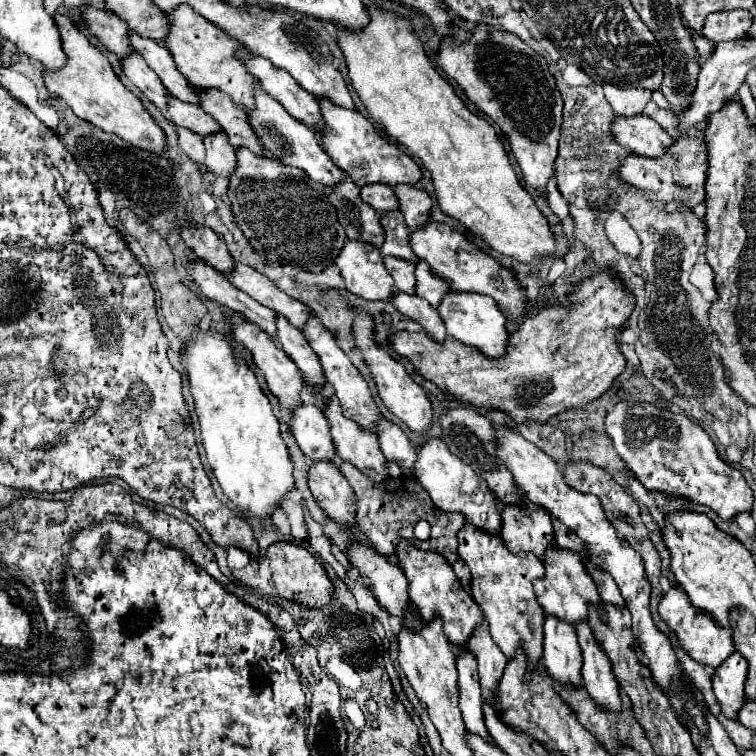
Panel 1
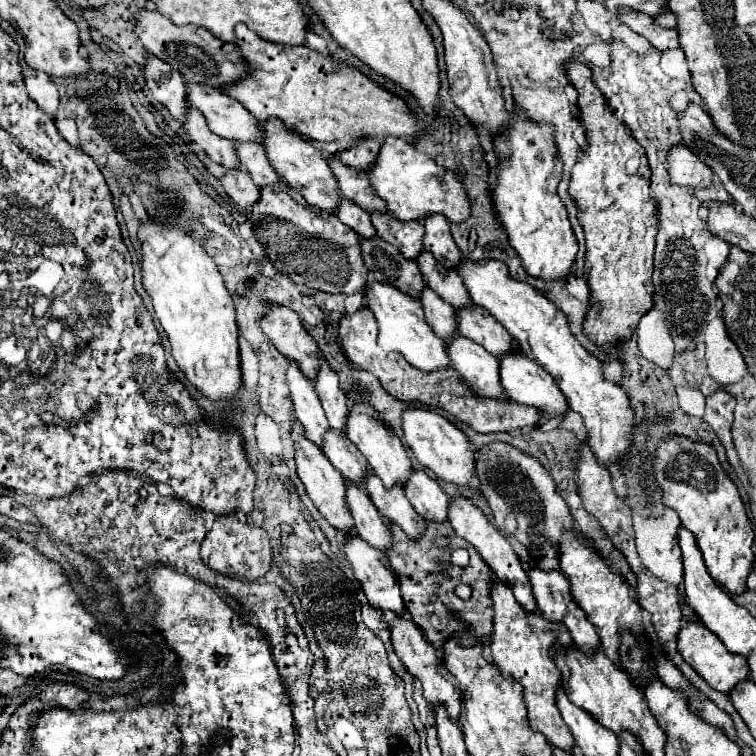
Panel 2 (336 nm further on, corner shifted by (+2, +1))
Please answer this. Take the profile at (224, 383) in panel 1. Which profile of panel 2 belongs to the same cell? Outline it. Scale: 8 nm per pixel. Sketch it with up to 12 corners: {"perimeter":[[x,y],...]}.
{"perimeter":[[141,225],[143,287],[205,399],[243,385],[237,311],[179,227]]}

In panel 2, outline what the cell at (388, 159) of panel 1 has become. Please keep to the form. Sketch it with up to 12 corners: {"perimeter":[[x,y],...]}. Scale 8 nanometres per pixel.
{"perimeter":[[399,137],[367,169],[403,219],[469,217],[463,183]]}

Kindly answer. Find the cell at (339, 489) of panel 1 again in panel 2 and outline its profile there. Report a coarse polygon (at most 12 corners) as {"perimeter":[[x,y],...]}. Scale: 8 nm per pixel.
{"perimeter":[[357,533],[345,555],[375,609],[403,615],[387,555]]}

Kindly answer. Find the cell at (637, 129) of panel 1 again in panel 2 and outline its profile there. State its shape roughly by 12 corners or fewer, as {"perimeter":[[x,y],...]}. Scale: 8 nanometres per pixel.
{"perimeter":[[685,145],[667,153],[669,181],[709,187],[713,171]]}

